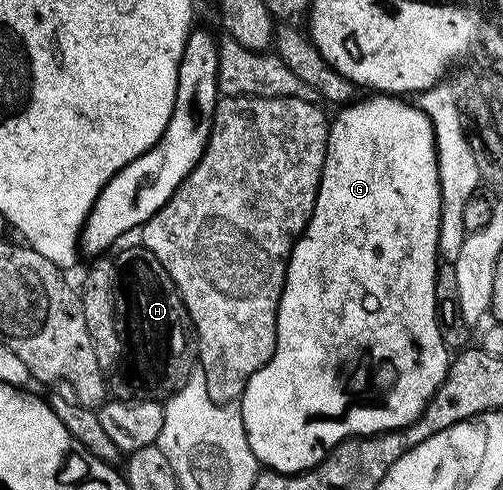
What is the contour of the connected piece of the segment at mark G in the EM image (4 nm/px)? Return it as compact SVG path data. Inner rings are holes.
M366 95L363 101L343 104L339 113L329 122L326 140L326 158L314 209L306 228L297 234L286 259L286 275L282 279L282 291L278 294L278 318L276 319L276 343L272 359L260 367L242 390L240 408L242 422L252 447L252 455L259 466L275 473L305 473L320 464L331 449L351 437L373 437L401 431L421 417L426 405L434 398L434 392L442 386L450 367L452 353L446 350L442 329L438 326L438 230L442 227L442 192L438 182L438 152L434 149L434 128L424 110L398 95Z

